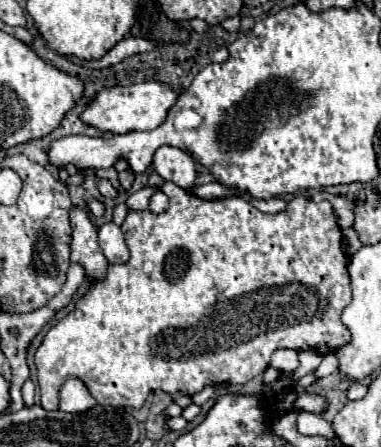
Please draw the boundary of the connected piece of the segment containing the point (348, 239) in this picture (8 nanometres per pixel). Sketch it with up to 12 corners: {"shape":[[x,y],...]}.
{"shape":[[341,228],[341,250],[347,256],[363,246],[355,228]]}

